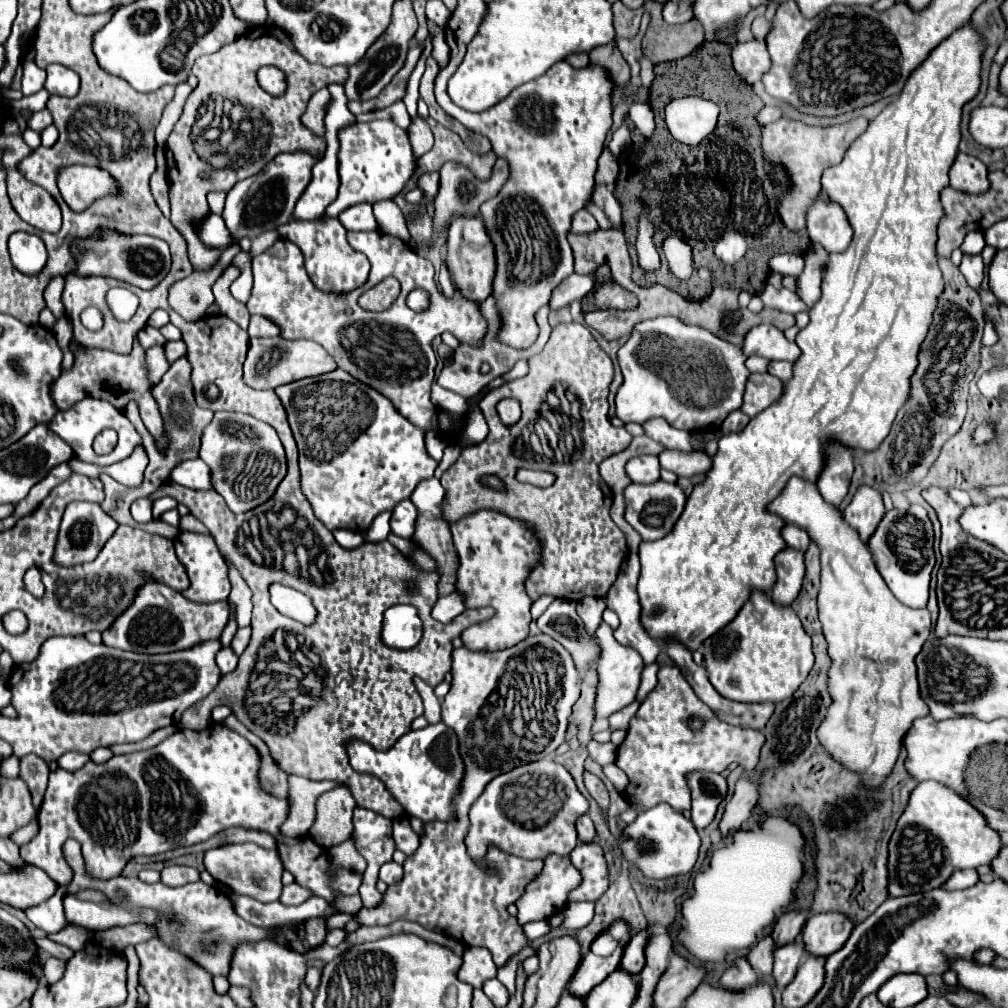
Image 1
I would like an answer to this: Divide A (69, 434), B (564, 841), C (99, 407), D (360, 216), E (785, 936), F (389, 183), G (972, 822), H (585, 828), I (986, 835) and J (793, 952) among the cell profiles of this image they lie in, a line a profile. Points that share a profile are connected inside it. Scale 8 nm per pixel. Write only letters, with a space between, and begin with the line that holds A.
A C
B
D
E
F
G I
H
J

